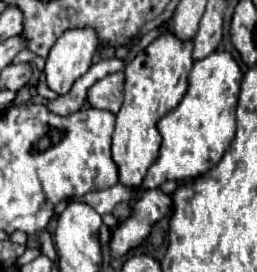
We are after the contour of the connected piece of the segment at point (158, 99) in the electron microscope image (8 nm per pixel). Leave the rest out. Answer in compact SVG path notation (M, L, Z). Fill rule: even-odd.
M167 32L153 40L147 50L137 54L137 58L125 68L125 100L113 132L113 162L119 168L119 182L125 188L137 190L149 166L157 160L161 148L157 120L175 108L187 90L189 70L193 68L191 50L193 42L181 42Z

